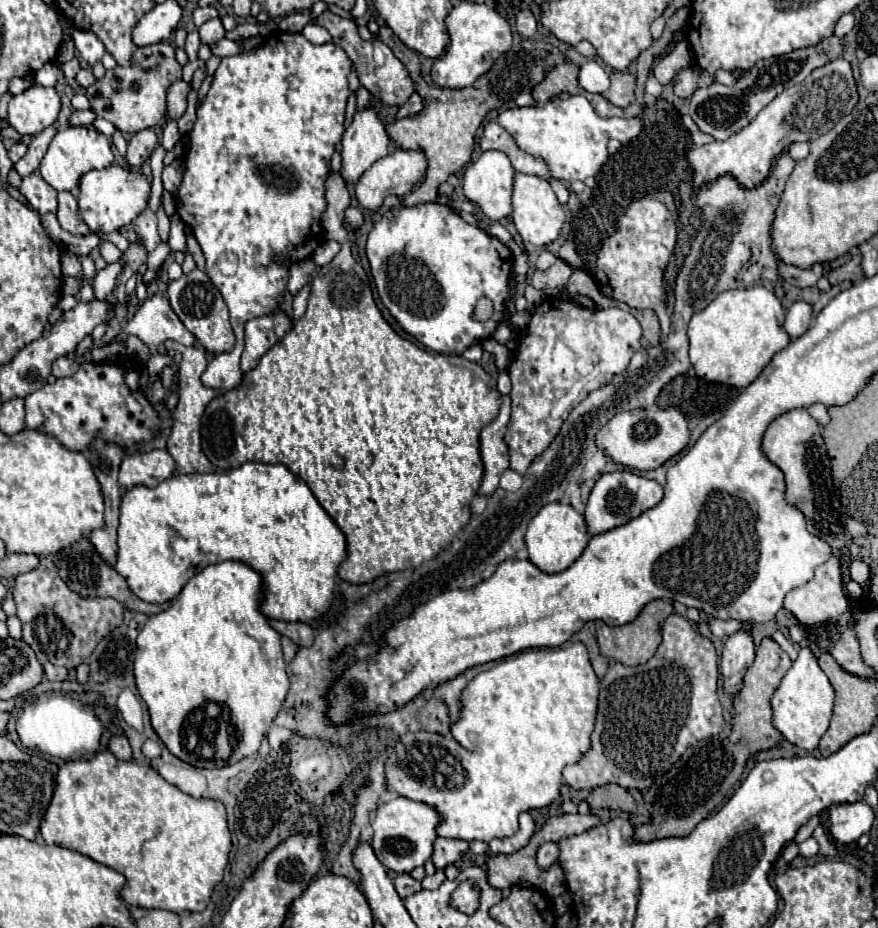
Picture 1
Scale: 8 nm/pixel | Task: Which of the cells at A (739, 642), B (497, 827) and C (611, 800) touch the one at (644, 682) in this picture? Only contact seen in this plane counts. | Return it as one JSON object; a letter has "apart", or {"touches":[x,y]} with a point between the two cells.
{"A":{"touches":[718,667]},"B":{"touches":[589,735]},"C":{"touches":[611,782]}}

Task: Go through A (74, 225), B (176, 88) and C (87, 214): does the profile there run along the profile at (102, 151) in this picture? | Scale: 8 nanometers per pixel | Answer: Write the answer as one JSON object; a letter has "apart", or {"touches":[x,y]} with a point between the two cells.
{"A":{"touches":[66,190]},"B":"apart","C":{"touches":[90,170]}}

